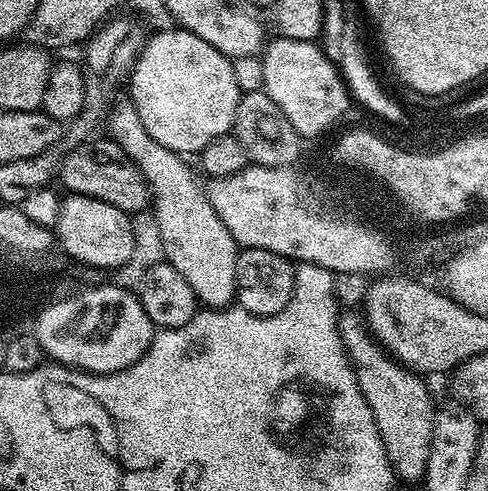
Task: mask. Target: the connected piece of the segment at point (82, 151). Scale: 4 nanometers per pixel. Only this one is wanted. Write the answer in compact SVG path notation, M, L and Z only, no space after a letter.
M92 138L63 157L58 179L63 180L66 191L76 196L88 196L101 202L109 202L109 206L117 206L117 210L128 214L136 214L135 212L141 211L146 204L148 207L151 190L139 167L129 159L125 150L121 150L121 146L115 143L114 139L99 139Z

